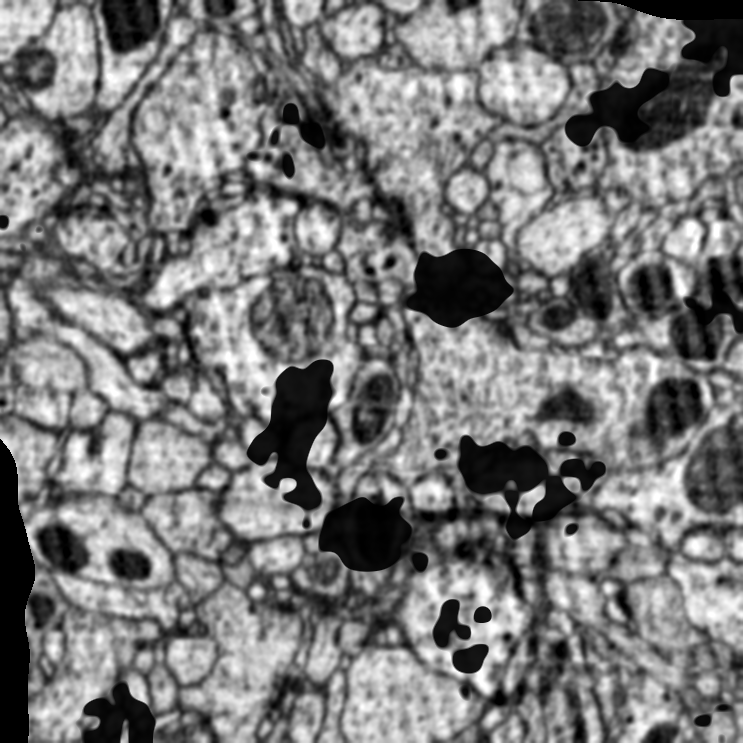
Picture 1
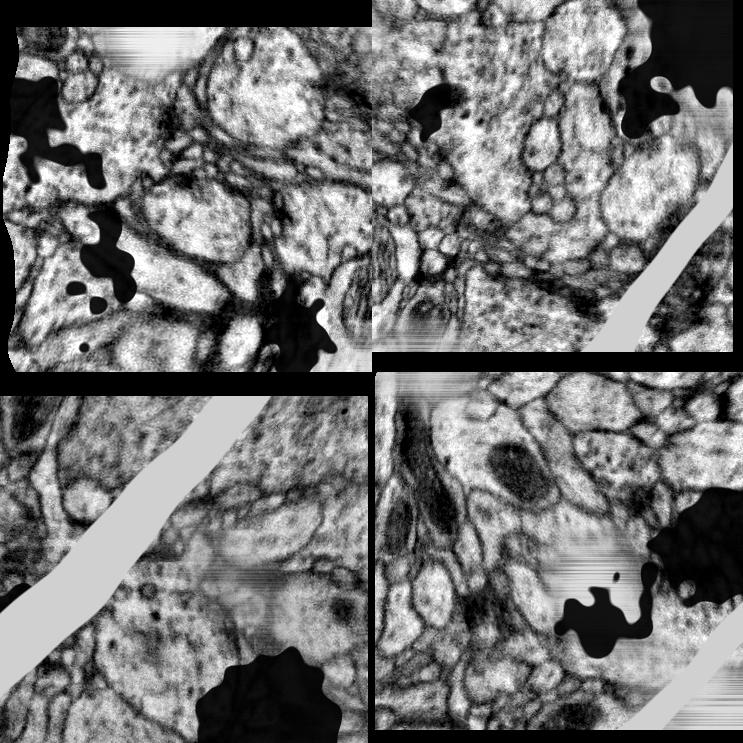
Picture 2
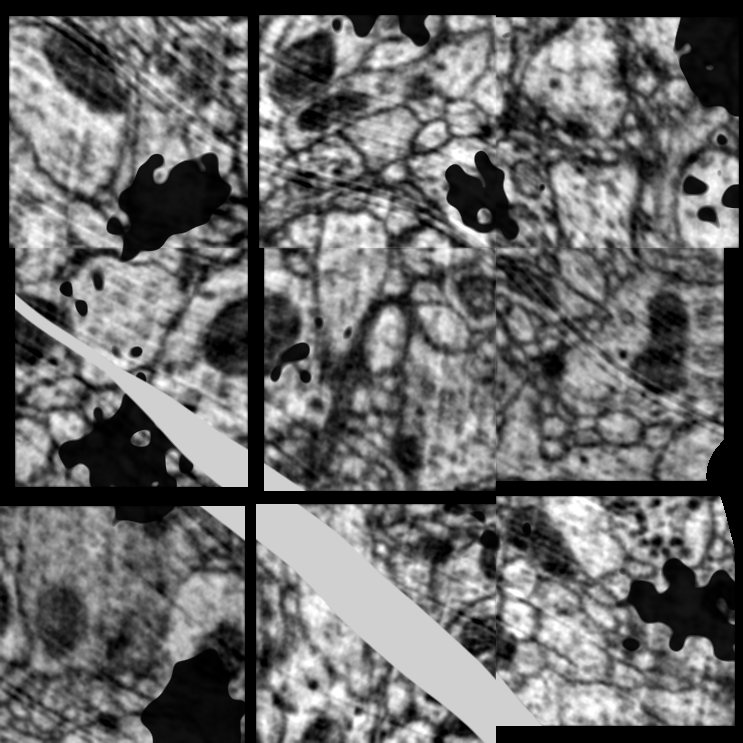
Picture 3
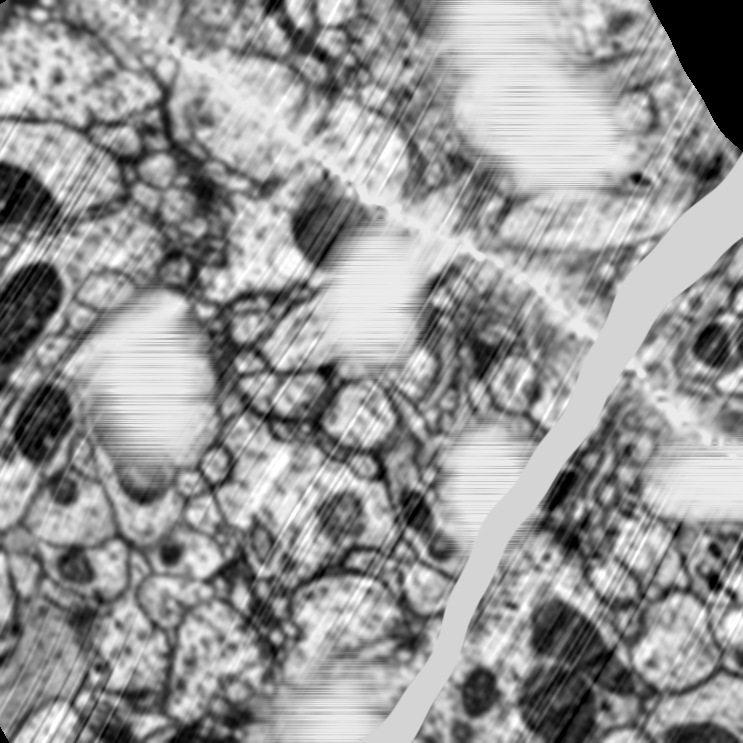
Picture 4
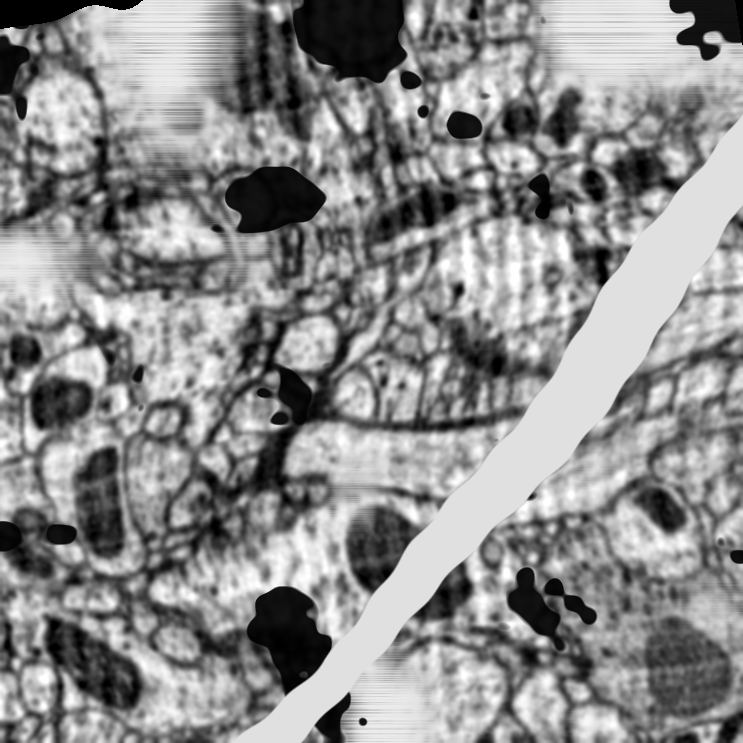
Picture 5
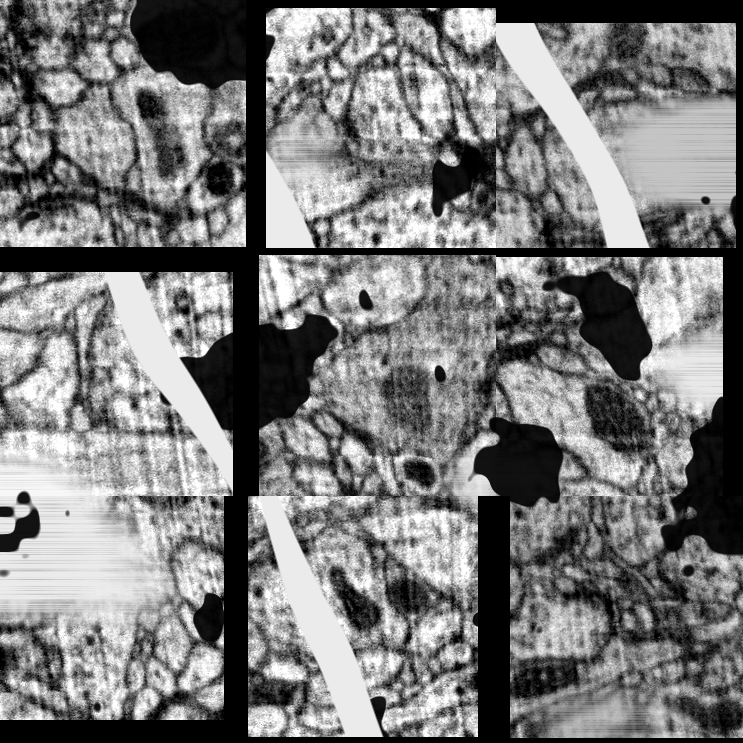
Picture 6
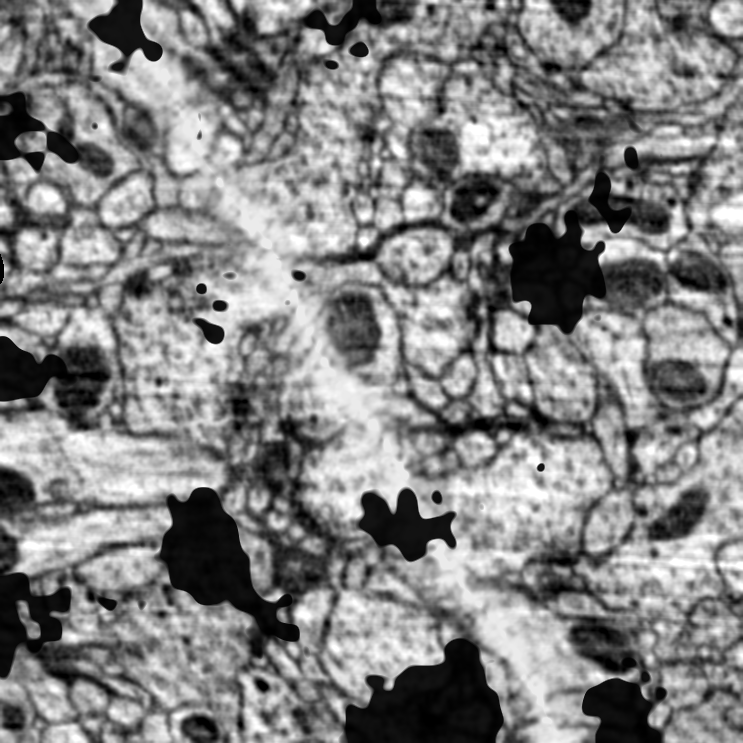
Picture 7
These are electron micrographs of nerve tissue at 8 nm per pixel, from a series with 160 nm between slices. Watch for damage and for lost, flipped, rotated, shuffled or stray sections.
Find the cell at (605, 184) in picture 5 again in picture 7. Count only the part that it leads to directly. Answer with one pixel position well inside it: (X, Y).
(130, 202)

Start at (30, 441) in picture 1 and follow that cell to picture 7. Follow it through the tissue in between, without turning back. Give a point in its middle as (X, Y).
(687, 363)

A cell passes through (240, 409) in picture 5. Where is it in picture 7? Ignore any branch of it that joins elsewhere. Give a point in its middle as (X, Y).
(440, 323)

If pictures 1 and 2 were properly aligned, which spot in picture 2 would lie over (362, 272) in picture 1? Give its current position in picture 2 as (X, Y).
(424, 224)

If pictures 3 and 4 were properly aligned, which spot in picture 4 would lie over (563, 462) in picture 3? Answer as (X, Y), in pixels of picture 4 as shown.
(609, 505)

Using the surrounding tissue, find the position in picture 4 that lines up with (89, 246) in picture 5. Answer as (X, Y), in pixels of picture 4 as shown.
(286, 635)

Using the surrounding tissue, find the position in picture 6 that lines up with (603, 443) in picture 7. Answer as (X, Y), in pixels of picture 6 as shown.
(133, 200)

